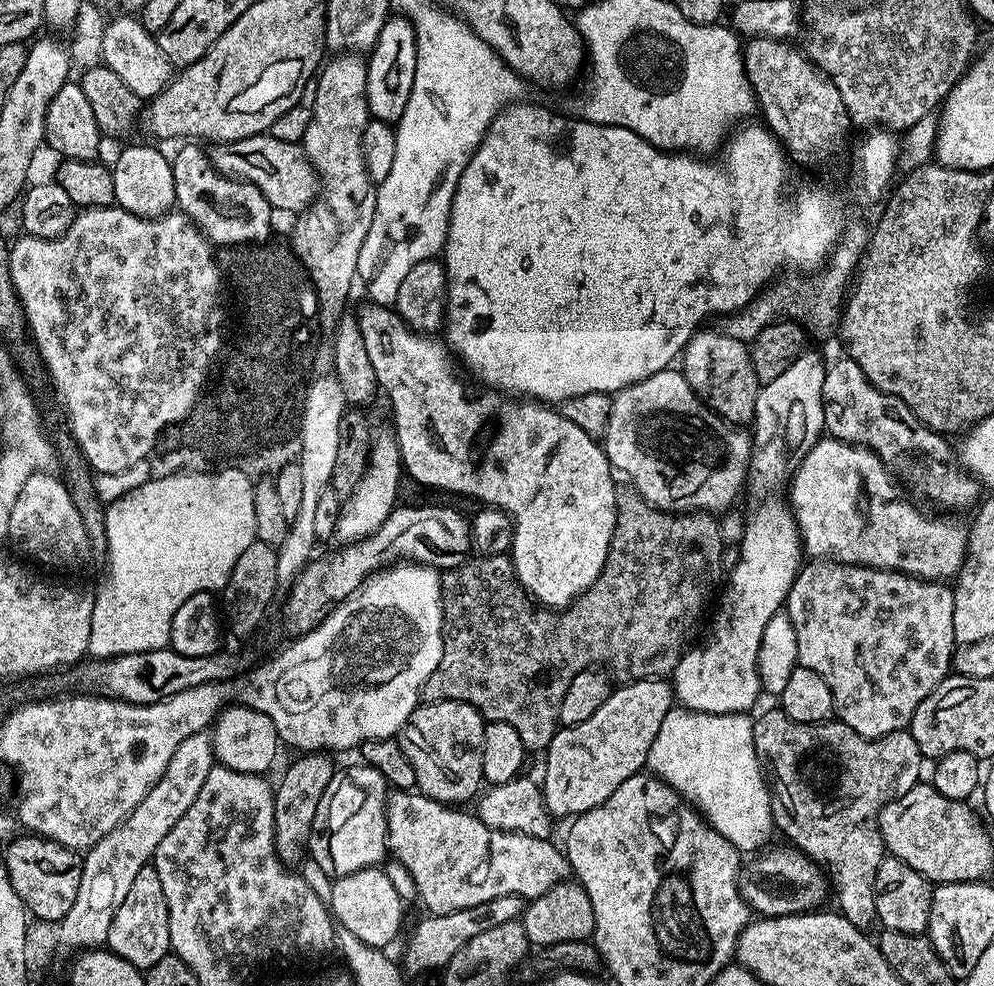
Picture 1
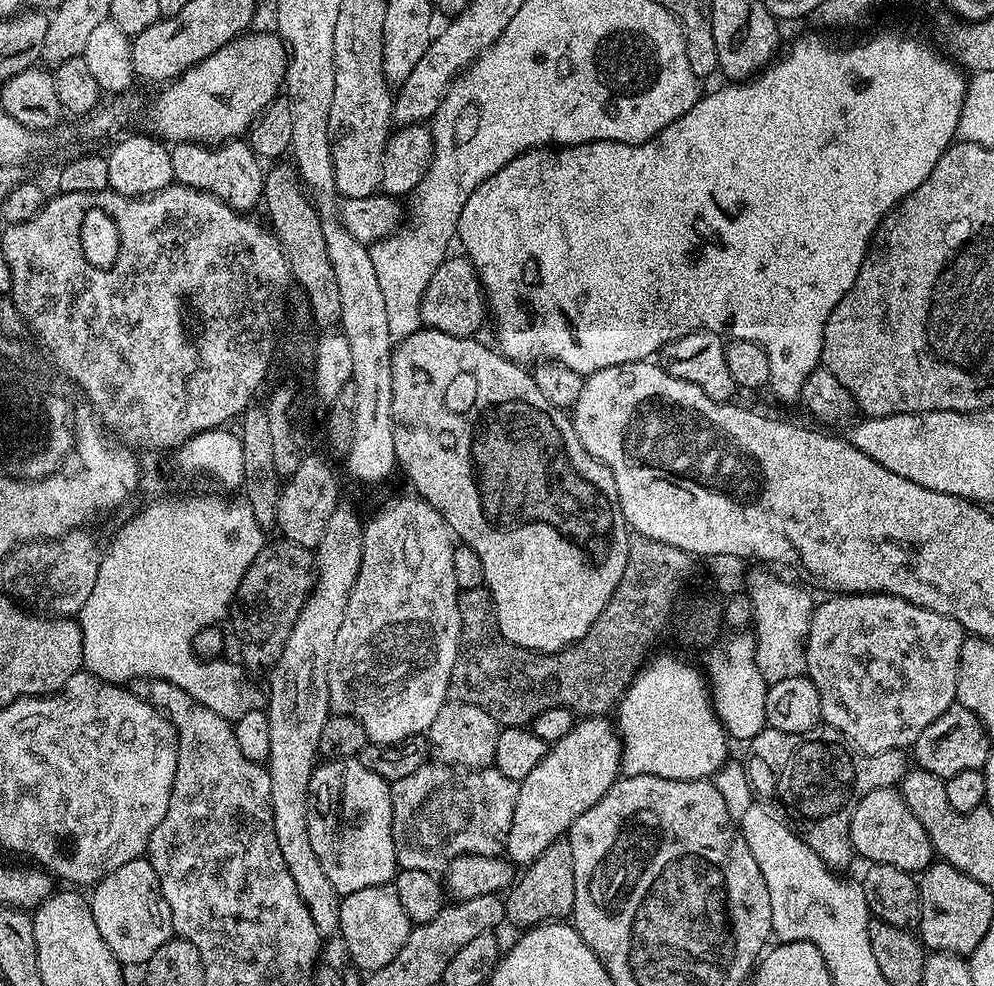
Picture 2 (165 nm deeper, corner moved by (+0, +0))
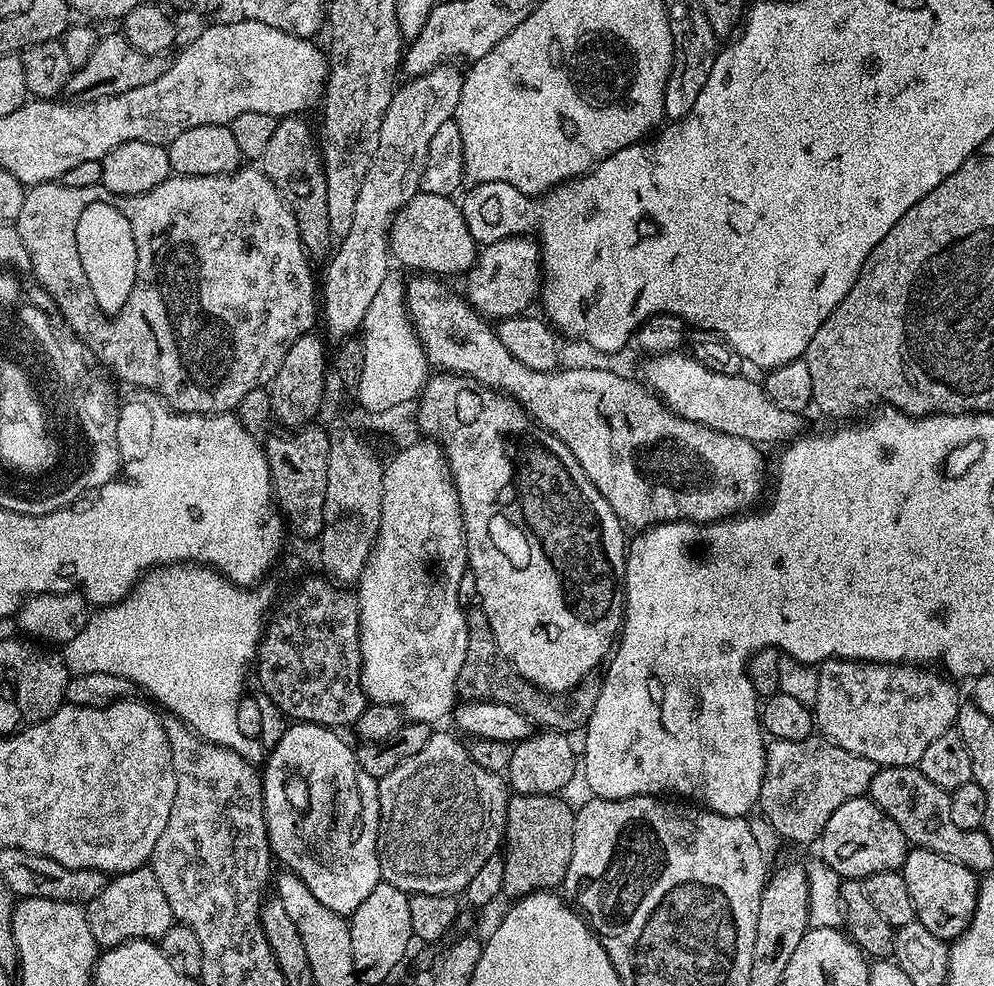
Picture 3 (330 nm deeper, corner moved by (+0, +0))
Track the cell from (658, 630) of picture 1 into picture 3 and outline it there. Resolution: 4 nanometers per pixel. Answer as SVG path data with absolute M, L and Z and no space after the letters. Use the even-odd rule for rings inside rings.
M478 606L467 609L468 617L468 649L466 662L458 674L456 694L461 701L493 700L506 706L514 706L522 714L526 714L533 725L544 730L555 730L572 734L575 728L583 729L588 723L590 714L594 714L594 702L600 692L599 683L589 678L571 692L553 694L535 688L532 683L513 670L511 662L496 651L494 634L488 625L486 614Z

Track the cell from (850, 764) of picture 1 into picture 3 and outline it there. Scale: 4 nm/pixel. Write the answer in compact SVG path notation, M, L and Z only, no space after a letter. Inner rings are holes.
M823 738L798 742L772 740L764 753L759 811L764 811L761 812L763 819L785 841L793 840L796 844L819 841L826 822L830 822L830 814L834 814L842 802L867 793L877 767L874 762L850 754Z

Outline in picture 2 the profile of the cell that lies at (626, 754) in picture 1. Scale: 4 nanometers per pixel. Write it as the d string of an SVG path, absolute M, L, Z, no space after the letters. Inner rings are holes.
M604 716L577 719L573 723L570 734L566 734L566 738L562 738L557 744L549 747L542 762L538 762L538 766L534 766L534 770L530 770L530 774L526 774L526 778L519 781L520 789L518 802L514 806L514 822L510 822L510 834L503 846L507 859L513 865L532 864L534 858L538 858L538 854L546 850L546 846L561 839L572 829L574 822L578 822L578 818L582 818L582 814L586 814L586 810L590 810L590 806L594 806L594 802L598 802L598 798L602 798L606 790L610 790L610 786L616 783L621 775L621 747L615 723Z

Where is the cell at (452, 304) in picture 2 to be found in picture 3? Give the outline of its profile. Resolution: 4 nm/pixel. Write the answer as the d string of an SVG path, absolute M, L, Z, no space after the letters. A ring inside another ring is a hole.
M531 235L510 236L506 240L495 240L493 244L485 244L476 253L476 261L466 273L468 281L462 289L469 304L481 316L492 322L505 320L508 316L519 316L527 313L528 308L540 295L542 287L542 265L540 263L541 245Z

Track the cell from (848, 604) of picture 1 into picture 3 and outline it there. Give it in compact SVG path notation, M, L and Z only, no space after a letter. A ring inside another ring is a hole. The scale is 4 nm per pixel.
M825 660L818 668L818 698L814 705L814 724L819 735L823 739L829 740L831 744L837 744L842 750L846 750L850 754L858 754L881 768L893 768L894 766L911 768L919 765L922 753L926 751L926 746L930 746L930 742L934 742L938 738L942 738L942 734L953 731L956 716L962 707L960 692L955 688L957 685L947 675L935 676L932 672L935 671L925 670L914 664L870 664L859 660Z

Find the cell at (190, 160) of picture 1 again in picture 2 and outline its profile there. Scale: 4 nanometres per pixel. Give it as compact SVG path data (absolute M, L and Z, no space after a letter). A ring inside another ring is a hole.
M243 139L229 140L219 146L191 142L177 144L171 149L171 153L175 183L214 194L242 214L251 213L251 208L263 201L265 169L256 151Z

